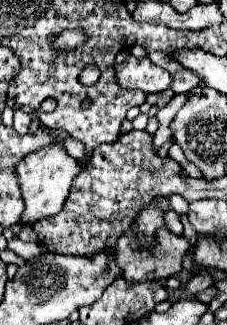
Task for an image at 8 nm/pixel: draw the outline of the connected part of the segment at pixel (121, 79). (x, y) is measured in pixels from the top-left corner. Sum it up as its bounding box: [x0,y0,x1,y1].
[116,55,172,93]

